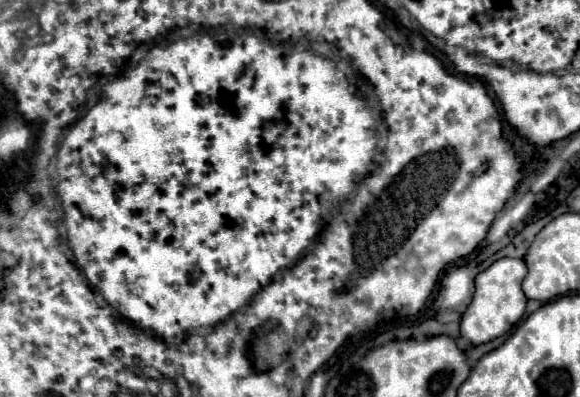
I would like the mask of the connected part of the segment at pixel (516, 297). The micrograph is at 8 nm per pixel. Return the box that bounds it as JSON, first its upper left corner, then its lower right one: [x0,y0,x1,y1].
[461,258,527,346]

